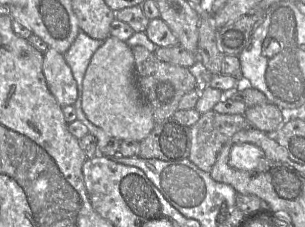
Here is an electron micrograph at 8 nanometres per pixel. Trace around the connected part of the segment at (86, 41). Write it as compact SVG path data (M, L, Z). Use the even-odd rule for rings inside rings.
M81 31L70 48L63 55L65 61L71 68L74 79L77 82L79 94L90 60L93 54L102 44L102 40L93 39Z

